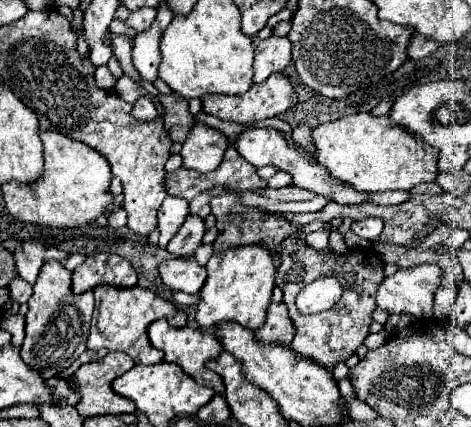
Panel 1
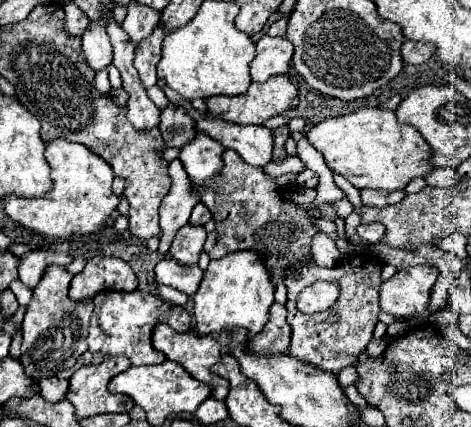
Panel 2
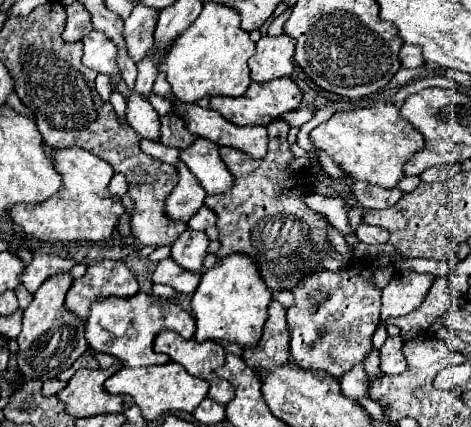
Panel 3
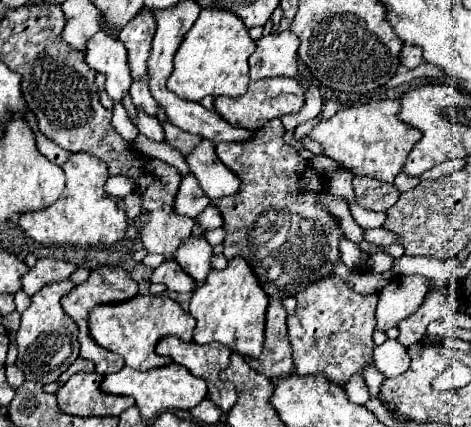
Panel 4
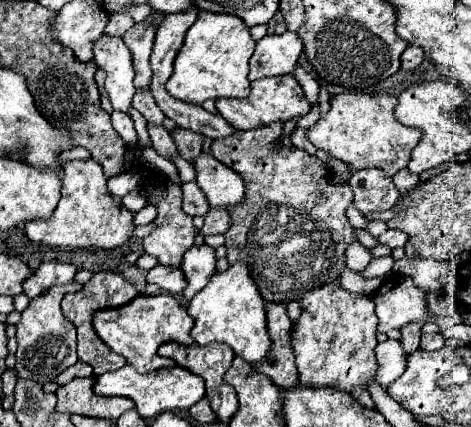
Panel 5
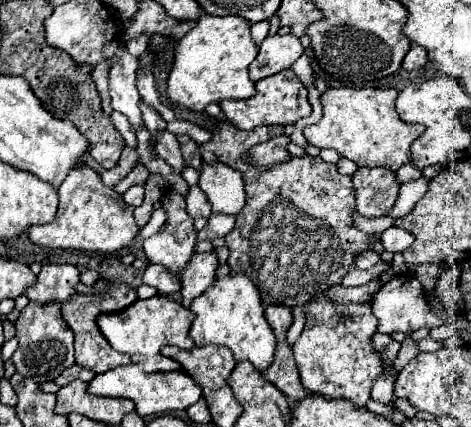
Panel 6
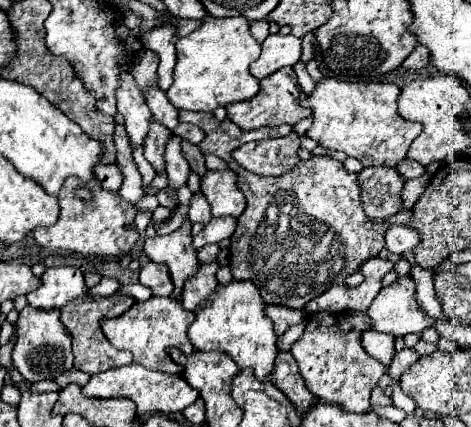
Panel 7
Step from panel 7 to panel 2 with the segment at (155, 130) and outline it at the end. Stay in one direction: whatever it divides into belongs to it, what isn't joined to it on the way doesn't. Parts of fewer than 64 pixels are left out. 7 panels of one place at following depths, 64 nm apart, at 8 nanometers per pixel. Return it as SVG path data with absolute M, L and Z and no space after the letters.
M162 24L156 26L156 30L152 32L152 36L148 36L148 40L144 40L144 44L140 44L140 48L136 48L136 70L140 74L140 80L144 84L144 88L150 88L158 82L156 76L156 66L160 62L160 52L162 52L162 40L164 40L164 28Z

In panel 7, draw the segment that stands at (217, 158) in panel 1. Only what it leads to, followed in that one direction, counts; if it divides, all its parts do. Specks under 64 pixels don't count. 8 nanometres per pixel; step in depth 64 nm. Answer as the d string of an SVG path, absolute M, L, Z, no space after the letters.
M208 170L202 178L202 194L212 206L212 216L238 218L246 208L246 198L236 186L236 174L228 170Z

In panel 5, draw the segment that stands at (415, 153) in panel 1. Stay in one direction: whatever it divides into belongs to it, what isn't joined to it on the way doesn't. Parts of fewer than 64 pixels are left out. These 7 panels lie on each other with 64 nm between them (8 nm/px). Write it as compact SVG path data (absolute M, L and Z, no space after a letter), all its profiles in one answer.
M338 94L330 100L330 112L320 118L310 130L308 140L326 150L332 158L338 158L350 166L350 170L380 168L386 176L394 176L398 170L406 168L412 148L420 142L422 130L400 124L394 118L394 108L398 100L390 94Z

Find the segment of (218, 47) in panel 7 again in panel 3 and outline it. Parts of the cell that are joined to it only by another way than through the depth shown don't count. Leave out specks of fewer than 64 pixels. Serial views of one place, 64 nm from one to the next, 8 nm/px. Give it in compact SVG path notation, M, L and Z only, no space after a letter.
M204 4L200 16L184 30L168 48L168 56L160 62L172 92L182 102L196 102L204 96L240 96L252 84L248 58L254 54L254 42L240 28L240 14L222 4Z

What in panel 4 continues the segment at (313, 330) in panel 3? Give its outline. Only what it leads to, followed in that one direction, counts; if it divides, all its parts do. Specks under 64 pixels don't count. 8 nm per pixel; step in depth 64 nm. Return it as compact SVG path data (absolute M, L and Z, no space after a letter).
M326 276L324 280L318 280L316 284L310 284L302 292L298 292L296 300L298 300L296 310L286 318L296 372L300 376L326 374L332 382L336 382L340 386L346 384L352 374L362 372L364 366L372 360L372 352L374 352L372 334L376 330L374 312L376 312L378 294L358 294L348 286L348 282L344 278Z

